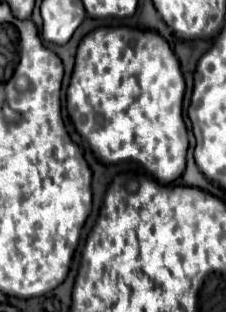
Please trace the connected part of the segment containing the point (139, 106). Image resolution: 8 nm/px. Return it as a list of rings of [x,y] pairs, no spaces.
[[[100,27],[82,39],[68,87],[68,113],[102,163],[140,163],[162,185],[182,177],[190,143],[182,117],[186,85],[176,63],[166,39],[152,31]]]

